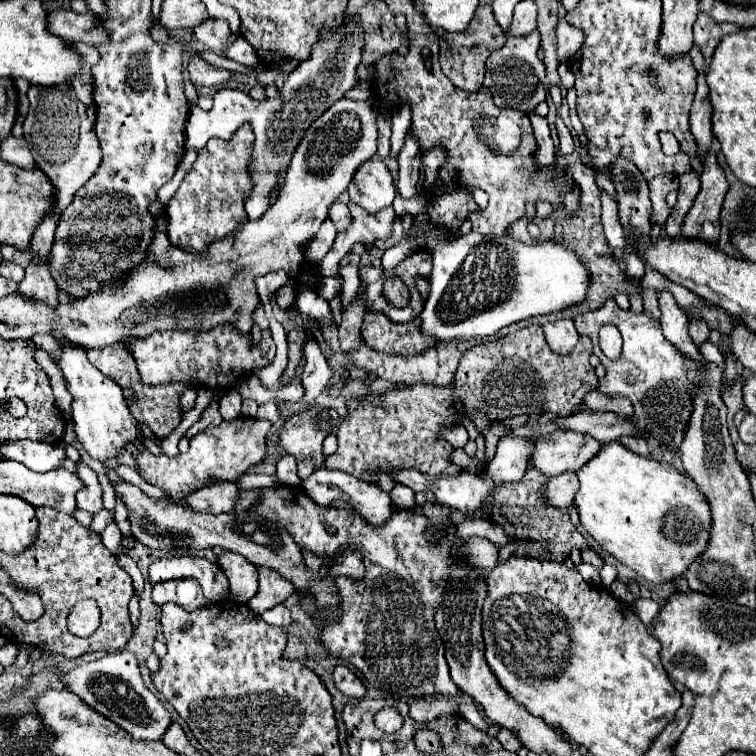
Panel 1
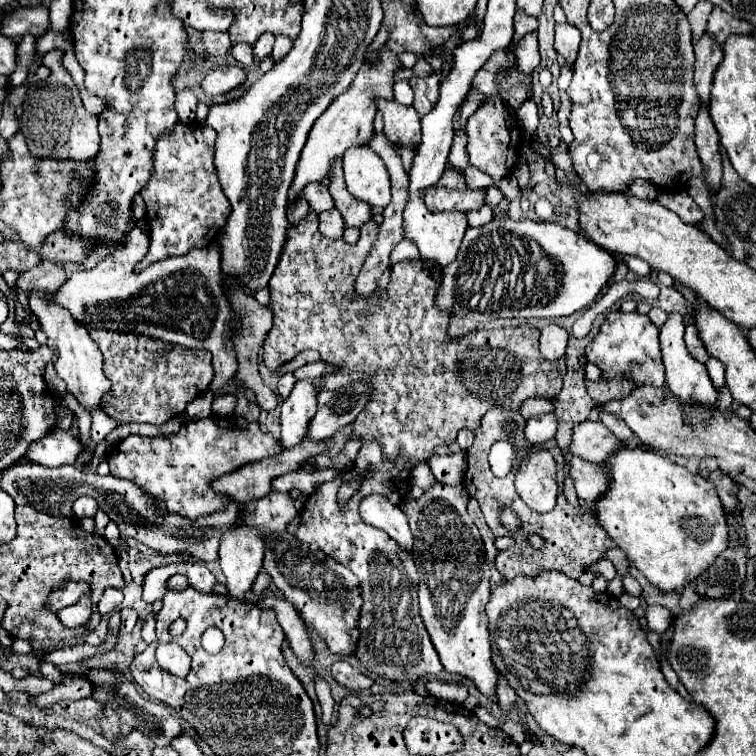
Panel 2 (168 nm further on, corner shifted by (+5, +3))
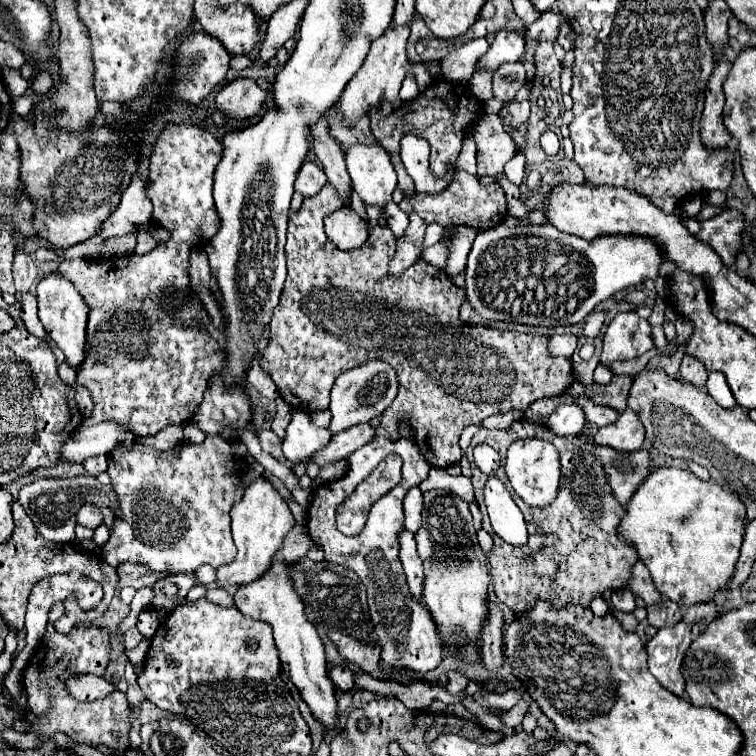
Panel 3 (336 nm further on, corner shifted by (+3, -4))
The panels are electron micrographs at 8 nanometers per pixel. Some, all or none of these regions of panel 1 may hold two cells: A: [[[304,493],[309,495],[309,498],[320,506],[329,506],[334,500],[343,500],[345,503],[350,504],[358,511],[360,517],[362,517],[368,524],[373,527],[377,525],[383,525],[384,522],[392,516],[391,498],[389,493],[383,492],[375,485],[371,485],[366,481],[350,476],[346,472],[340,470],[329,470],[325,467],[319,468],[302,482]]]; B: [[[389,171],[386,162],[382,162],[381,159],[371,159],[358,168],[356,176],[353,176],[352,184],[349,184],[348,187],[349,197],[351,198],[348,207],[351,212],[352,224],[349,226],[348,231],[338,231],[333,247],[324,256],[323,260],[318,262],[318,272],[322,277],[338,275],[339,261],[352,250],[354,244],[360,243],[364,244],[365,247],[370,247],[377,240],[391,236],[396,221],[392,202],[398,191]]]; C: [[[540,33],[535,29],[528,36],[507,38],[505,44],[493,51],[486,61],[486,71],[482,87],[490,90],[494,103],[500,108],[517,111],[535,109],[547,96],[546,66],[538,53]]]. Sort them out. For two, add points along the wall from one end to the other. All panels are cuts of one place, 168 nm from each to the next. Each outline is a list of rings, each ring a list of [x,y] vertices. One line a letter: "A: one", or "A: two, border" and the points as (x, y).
A: one
B: two, border (351, 201), (371, 213), (388, 205), (391, 206)
C: one

